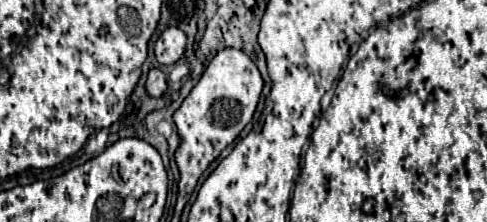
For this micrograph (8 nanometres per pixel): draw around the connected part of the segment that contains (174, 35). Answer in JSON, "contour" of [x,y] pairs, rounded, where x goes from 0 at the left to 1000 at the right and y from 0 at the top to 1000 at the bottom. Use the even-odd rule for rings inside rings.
{"contour":[[[343,126],[318,198],[318,261],[331,288],[359,288],[380,243],[380,189],[384,162],[376,135]]]}

